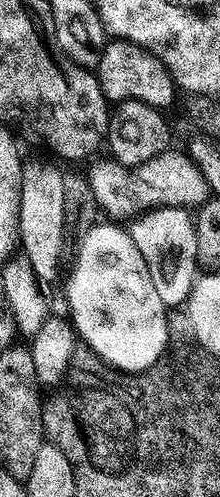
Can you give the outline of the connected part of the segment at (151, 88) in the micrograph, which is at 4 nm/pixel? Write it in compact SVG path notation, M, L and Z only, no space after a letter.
M112 38L108 41L101 53L101 61L93 70L99 78L101 93L105 93L108 104L143 102L147 106L166 109L175 103L177 88L166 65L153 53L127 39Z

